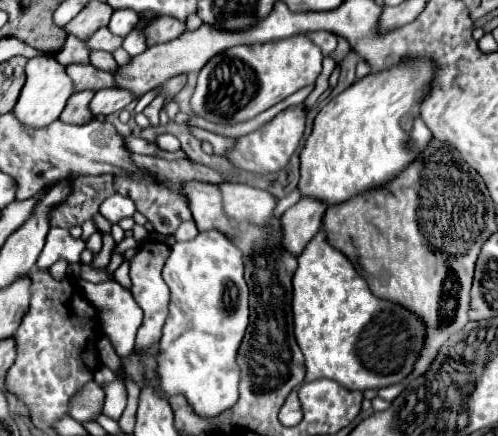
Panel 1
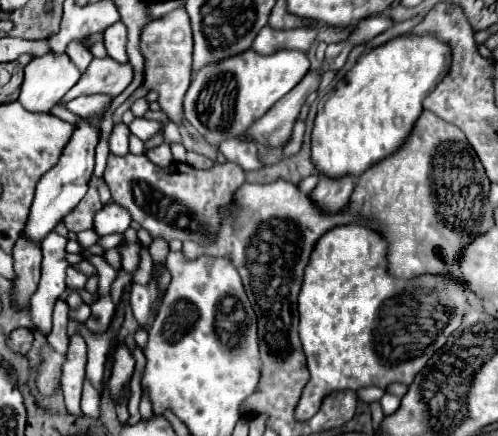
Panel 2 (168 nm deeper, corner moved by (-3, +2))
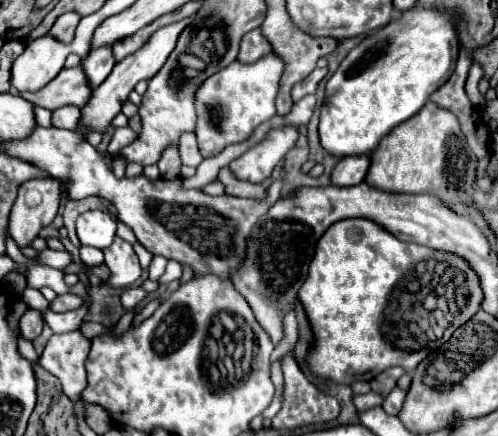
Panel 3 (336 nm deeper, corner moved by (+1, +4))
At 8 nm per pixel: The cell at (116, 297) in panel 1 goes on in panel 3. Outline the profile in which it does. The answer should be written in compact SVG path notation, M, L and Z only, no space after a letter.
M80 330L66 334L52 334L38 364L54 374L72 402L82 400L82 392L88 386L86 360L90 354L92 340Z

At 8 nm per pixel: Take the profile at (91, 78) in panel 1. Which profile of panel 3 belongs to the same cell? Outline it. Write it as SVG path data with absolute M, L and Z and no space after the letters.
M68 12L68 14L62 14L56 24L52 26L50 30L50 36L64 42L64 44L70 44L74 40L74 32L76 32L76 26L80 22L80 16L76 12Z

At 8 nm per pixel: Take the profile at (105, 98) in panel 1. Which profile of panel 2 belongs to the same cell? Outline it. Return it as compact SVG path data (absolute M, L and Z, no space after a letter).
M96 94L96 96L80 96L80 98L76 98L76 100L70 100L68 104L66 104L66 108L72 112L72 114L76 114L76 116L90 116L90 114L94 114L94 112L102 112L102 108L106 106L106 104L110 104L110 96L102 96L102 94Z

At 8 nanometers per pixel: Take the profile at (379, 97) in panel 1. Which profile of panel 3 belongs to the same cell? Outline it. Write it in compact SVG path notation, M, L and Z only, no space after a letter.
M412 8L410 12L404 12L400 18L392 20L388 26L374 30L374 34L366 36L348 52L336 74L326 82L326 96L320 107L318 124L322 148L336 158L370 154L394 126L412 118L428 102L428 96L450 78L456 58L458 38L454 20L448 12L438 8Z

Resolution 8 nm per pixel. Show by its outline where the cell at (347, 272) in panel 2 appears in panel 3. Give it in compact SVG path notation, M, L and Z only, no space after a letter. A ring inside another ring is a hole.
M346 218L332 224L318 240L308 278L298 292L298 298L314 334L314 342L306 352L308 370L322 380L328 378L336 384L352 384L362 378L372 380L390 366L402 366L410 374L430 352L440 348L456 328L478 312L482 288L478 276L462 258L434 252L426 246L400 242L382 226L366 218ZM436 276L460 280L460 286L454 286L454 282L434 286L434 280L440 280Z

